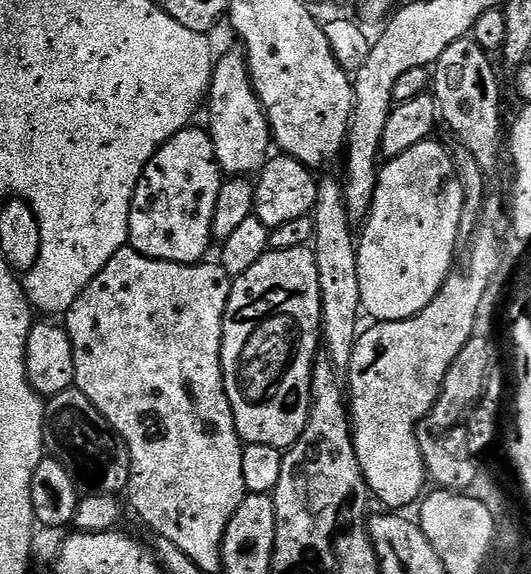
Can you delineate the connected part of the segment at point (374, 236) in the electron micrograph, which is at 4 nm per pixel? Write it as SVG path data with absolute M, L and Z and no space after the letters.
M429 138L423 140L418 146L414 146L410 150L406 150L400 156L389 159L388 165L381 167L378 172L376 182L376 193L374 194L374 202L372 210L368 214L367 220L362 225L362 231L359 233L358 243L356 245L356 257L358 258L358 282L362 286L362 302L361 309L365 313L368 312L376 322L387 322L389 320L410 320L417 316L426 306L430 306L430 302L440 293L444 283L448 280L448 273L454 267L454 261L457 259L456 248L458 248L458 228L459 219L462 215L463 192L459 178L456 177L456 168L452 163L452 157L449 149L444 149L442 145L435 144L435 139Z

